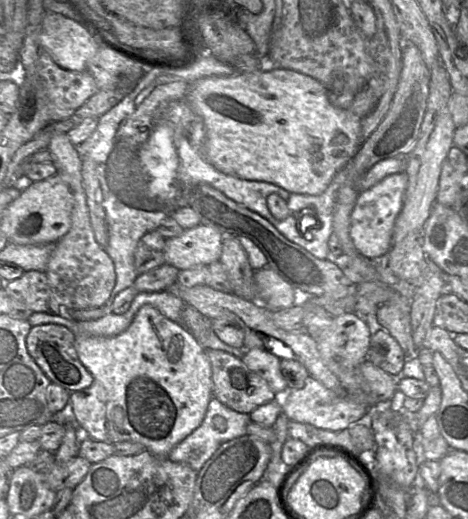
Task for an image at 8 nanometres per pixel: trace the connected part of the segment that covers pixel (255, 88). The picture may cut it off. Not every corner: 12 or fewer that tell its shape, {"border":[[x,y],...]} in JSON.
{"border":[[276,68],[201,78],[217,170],[320,195],[363,142],[328,87]]}

